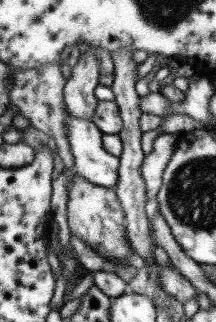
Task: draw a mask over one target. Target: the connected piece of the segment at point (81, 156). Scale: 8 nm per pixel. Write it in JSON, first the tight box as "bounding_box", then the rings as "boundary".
{"bounding_box":[67,114,119,189],"boundary":[[[69,114],[67,116],[67,135],[70,143],[70,154],[74,158],[76,175],[85,178],[92,184],[114,189],[118,182],[119,158],[109,154],[103,147],[100,129],[91,120],[76,118]]]}

